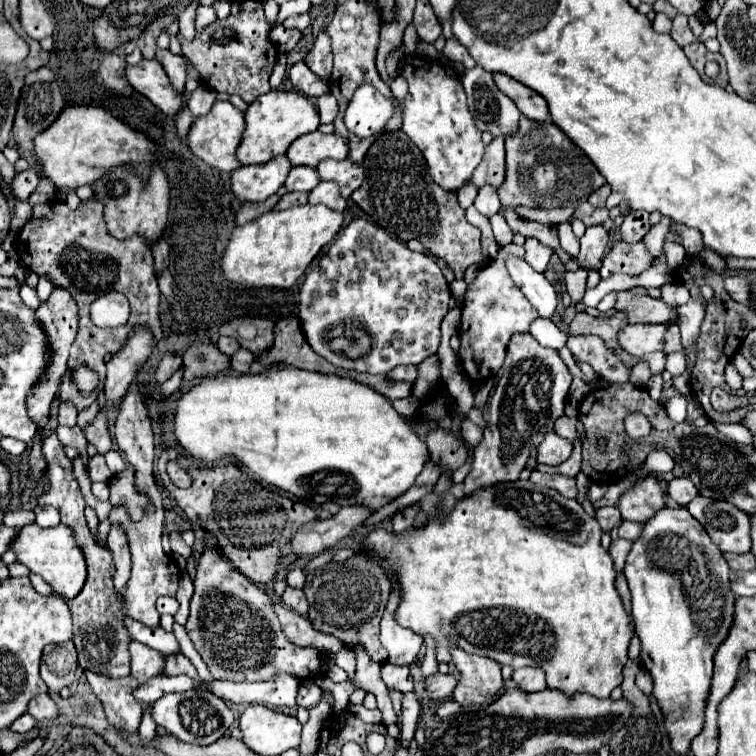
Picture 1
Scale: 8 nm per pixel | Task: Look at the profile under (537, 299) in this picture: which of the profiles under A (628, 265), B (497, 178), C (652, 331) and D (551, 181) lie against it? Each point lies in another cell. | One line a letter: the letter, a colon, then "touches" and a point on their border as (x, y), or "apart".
A: apart
B: apart
C: apart
D: apart

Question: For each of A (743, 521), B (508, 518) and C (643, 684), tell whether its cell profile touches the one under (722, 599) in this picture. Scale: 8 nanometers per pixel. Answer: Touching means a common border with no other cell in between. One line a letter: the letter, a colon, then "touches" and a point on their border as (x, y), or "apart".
A: touches (704, 528)
B: touches (632, 624)
C: touches (651, 678)

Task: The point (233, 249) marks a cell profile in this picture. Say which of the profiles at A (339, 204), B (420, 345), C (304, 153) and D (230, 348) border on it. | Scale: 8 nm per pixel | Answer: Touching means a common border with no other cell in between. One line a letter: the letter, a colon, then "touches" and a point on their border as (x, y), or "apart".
A: touches (325, 206)
B: touches (319, 254)
C: apart
D: apart

